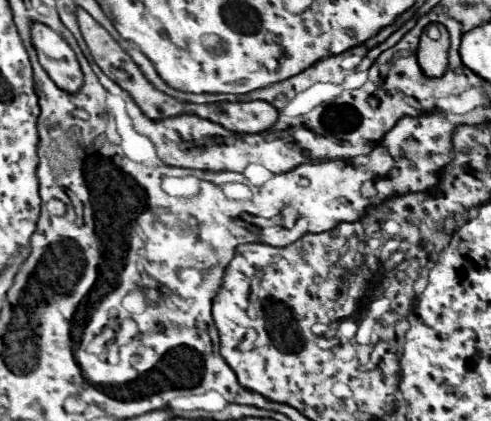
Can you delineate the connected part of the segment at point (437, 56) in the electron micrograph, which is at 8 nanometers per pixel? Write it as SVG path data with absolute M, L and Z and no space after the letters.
M439 25L441 37L437 41L429 39L423 31L419 49L417 49L417 61L421 65L421 71L425 77L443 77L447 69L447 51L449 51L449 33L443 25Z

